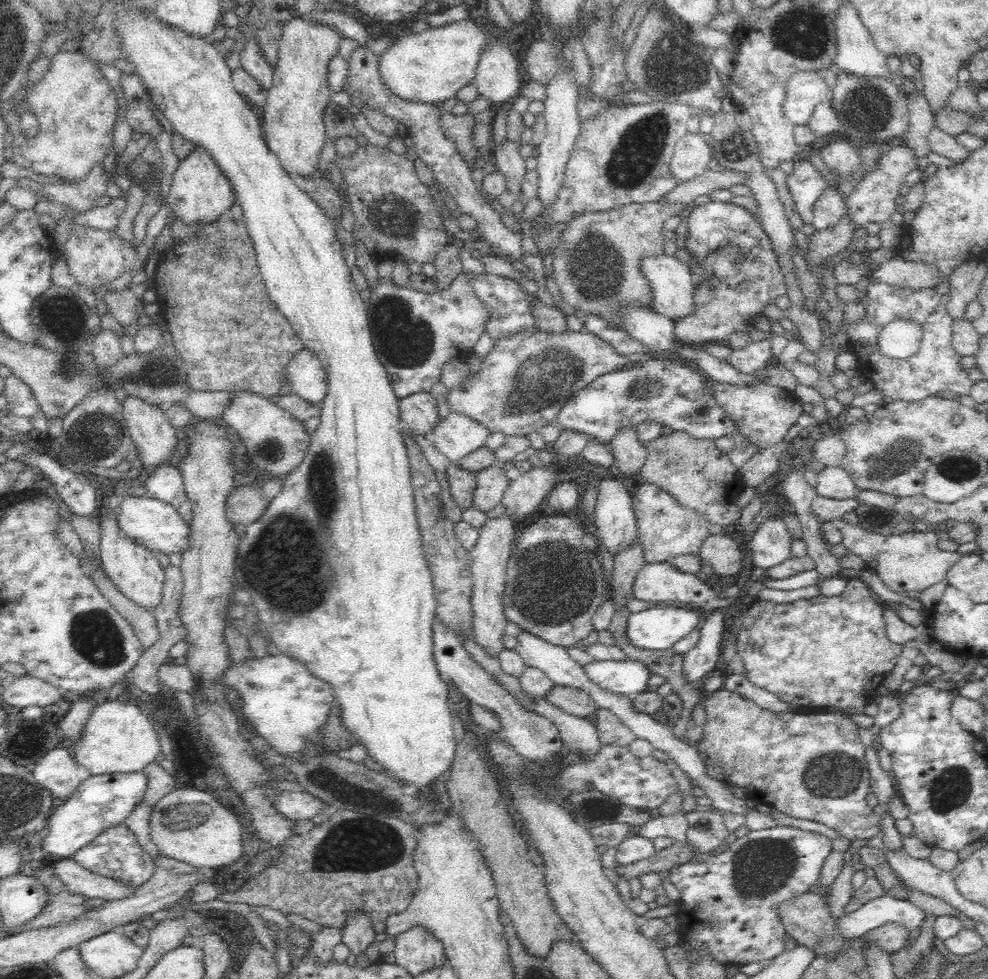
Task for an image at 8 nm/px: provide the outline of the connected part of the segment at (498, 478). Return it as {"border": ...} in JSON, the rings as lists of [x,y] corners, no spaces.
{"border":[[[494,465],[476,474],[476,487],[472,506],[482,512],[496,508],[509,486],[509,479],[501,465]]]}

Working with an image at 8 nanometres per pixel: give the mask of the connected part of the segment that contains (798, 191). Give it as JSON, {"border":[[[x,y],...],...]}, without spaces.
{"border":[[[798,159],[793,166],[790,178],[787,179],[787,187],[794,201],[794,211],[800,215],[804,223],[811,224],[815,203],[828,184],[809,160]]]}

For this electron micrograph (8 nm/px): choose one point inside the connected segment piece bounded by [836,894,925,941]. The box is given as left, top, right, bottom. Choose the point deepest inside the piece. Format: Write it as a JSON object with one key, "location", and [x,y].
{"location":[885,909]}

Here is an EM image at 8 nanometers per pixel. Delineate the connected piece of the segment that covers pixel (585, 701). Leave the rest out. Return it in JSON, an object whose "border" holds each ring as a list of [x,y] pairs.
{"border":[[[555,685],[544,698],[554,708],[582,719],[593,719],[599,710],[587,692],[571,687]]]}

